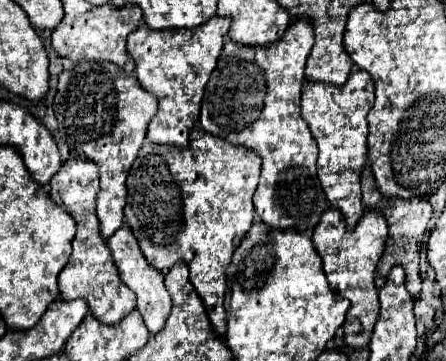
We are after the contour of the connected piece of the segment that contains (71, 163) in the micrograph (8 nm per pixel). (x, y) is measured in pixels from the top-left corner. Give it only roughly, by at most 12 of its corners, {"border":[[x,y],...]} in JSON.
{"border":[[70,158],[50,198],[76,220],[58,276],[104,324],[136,308],[96,220],[98,168]]}

